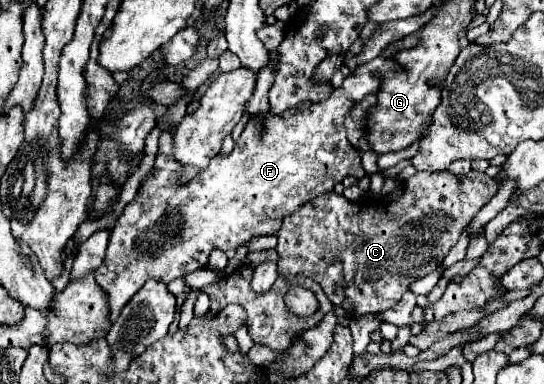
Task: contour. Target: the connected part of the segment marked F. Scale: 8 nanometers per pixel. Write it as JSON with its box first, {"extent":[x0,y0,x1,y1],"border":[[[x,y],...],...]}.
{"extent":[95,56,399,320],"border":[[[377,56],[365,66],[357,68],[351,76],[347,76],[343,86],[335,88],[327,100],[317,104],[305,104],[295,112],[289,110],[283,118],[269,114],[263,132],[261,124],[247,122],[243,134],[235,142],[233,152],[227,156],[215,156],[209,166],[201,170],[189,184],[179,182],[181,166],[173,158],[173,136],[169,132],[163,132],[159,138],[159,152],[155,160],[157,172],[149,180],[145,180],[137,196],[125,206],[121,218],[111,230],[111,248],[107,248],[103,264],[95,270],[95,280],[109,300],[109,318],[117,320],[121,308],[135,296],[137,290],[141,290],[145,280],[165,280],[165,284],[169,284],[175,278],[183,278],[185,274],[201,268],[207,262],[211,250],[231,250],[251,240],[253,236],[277,234],[277,228],[281,228],[281,220],[297,212],[301,204],[313,200],[319,194],[331,192],[333,186],[345,176],[363,178],[365,170],[361,166],[359,152],[353,150],[345,138],[343,118],[351,110],[351,106],[363,100],[367,94],[377,94],[381,86],[381,76],[395,70],[399,70],[397,62],[385,56]]]}

